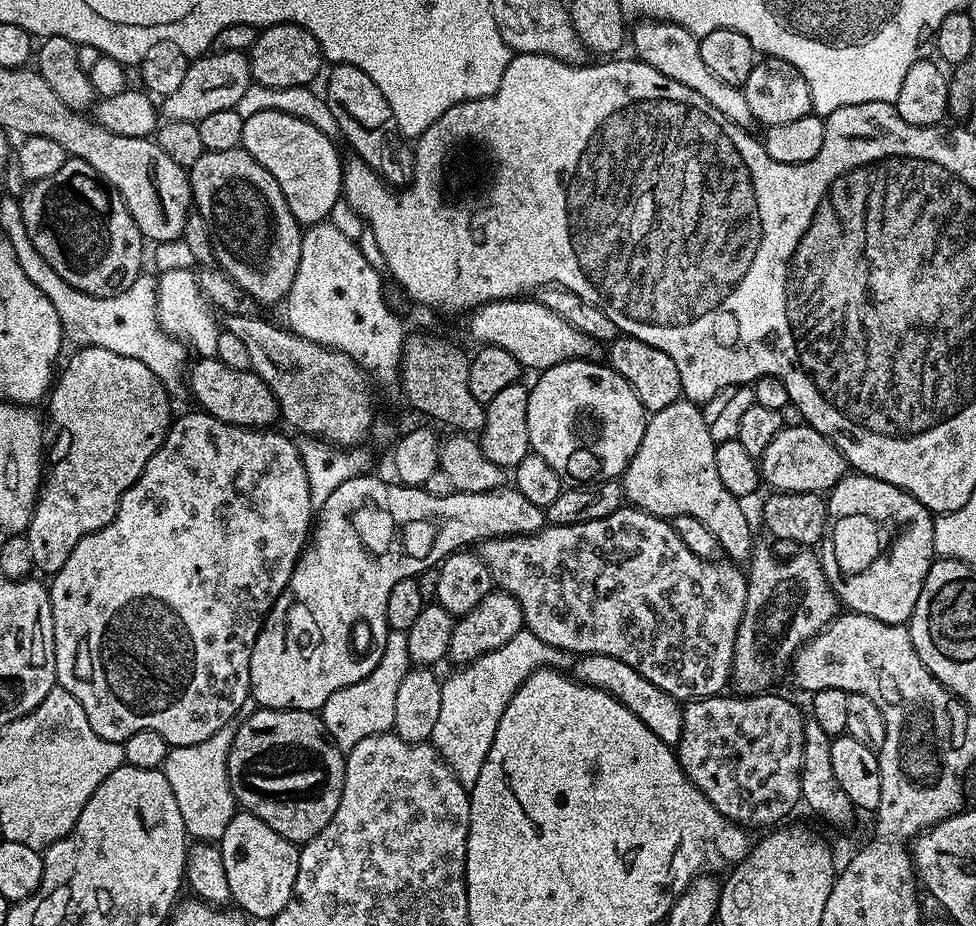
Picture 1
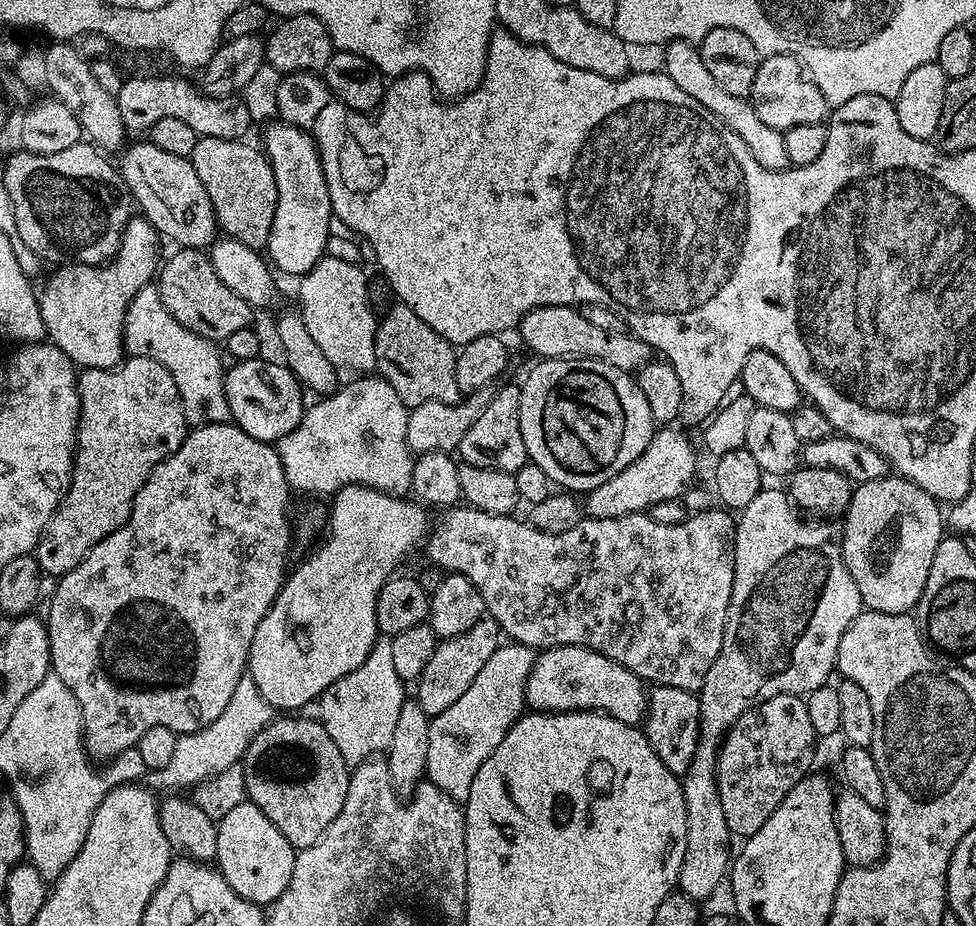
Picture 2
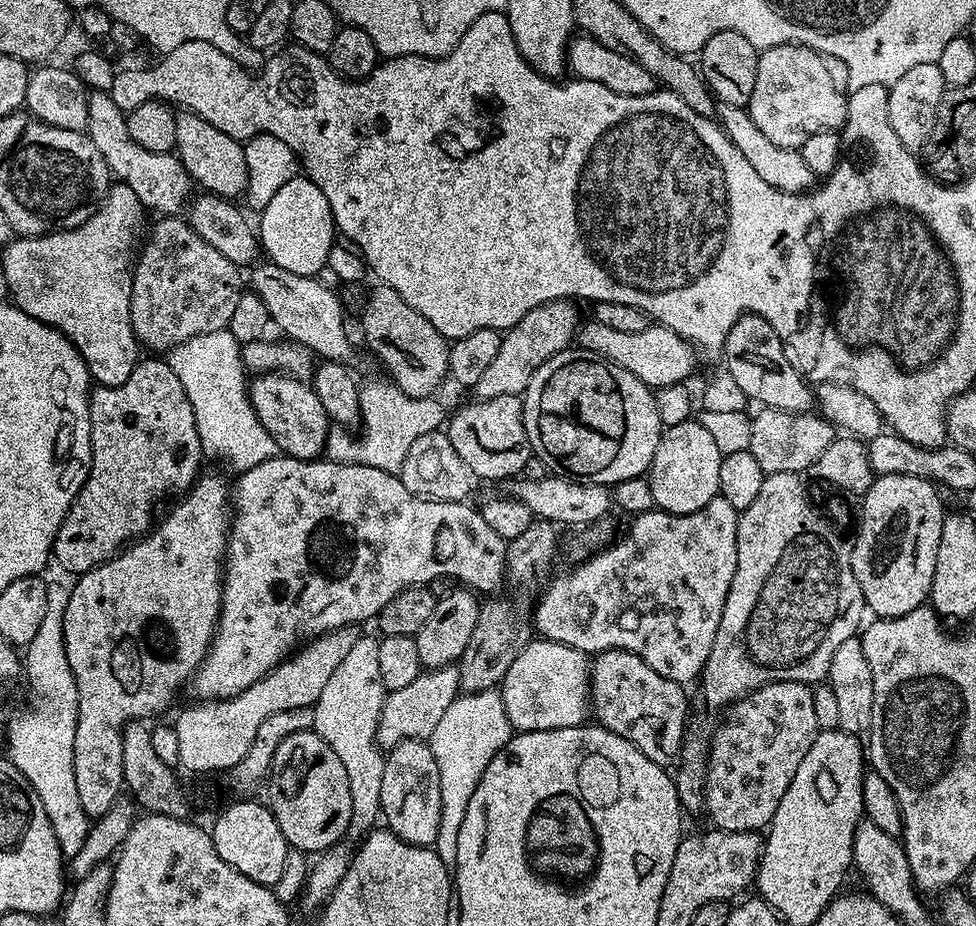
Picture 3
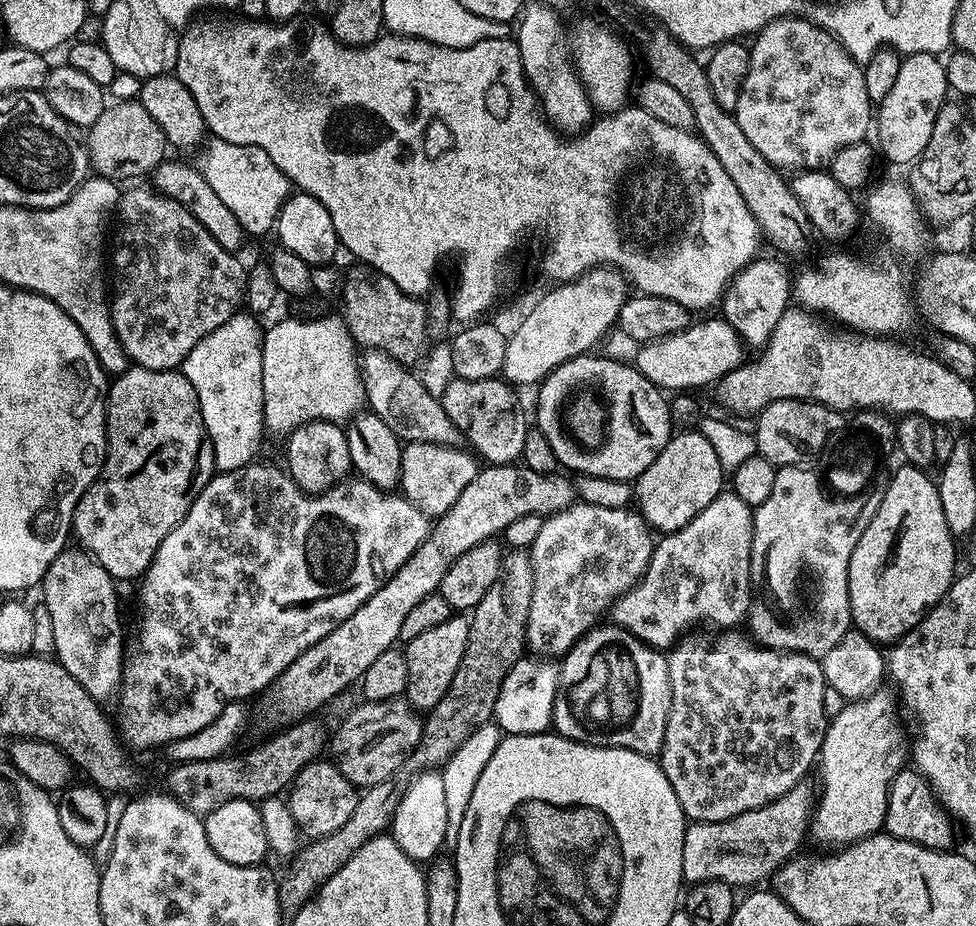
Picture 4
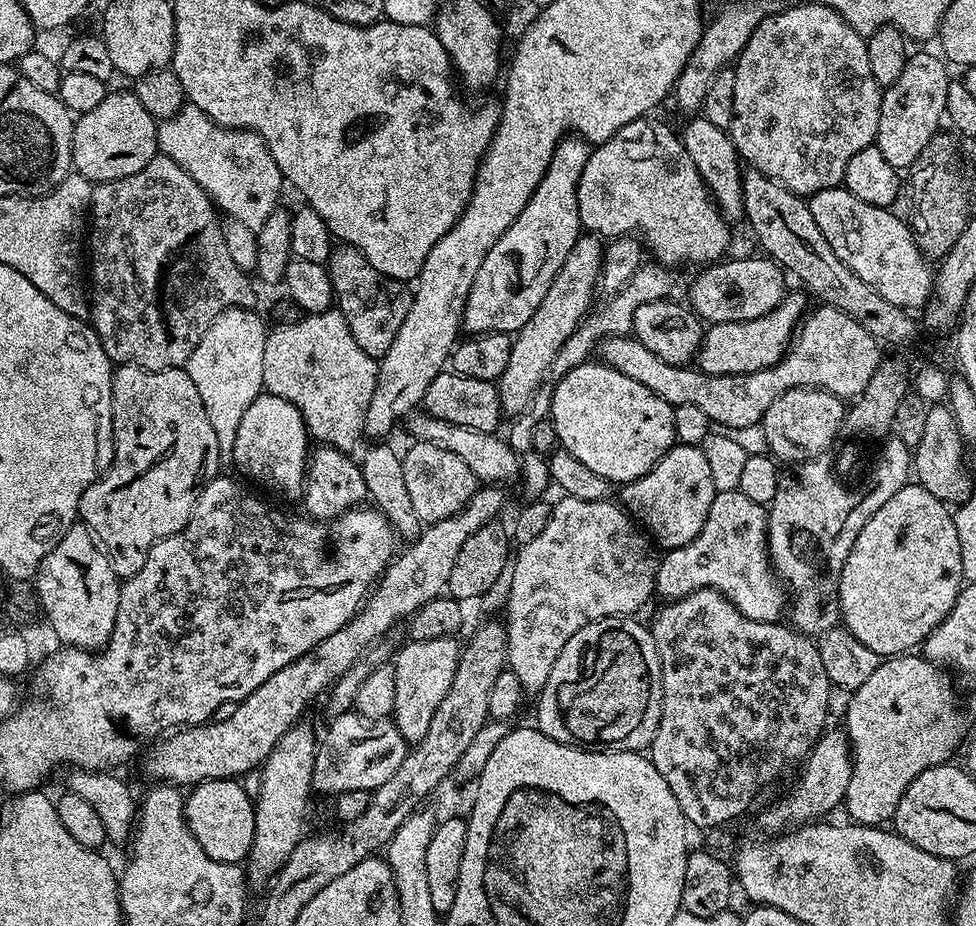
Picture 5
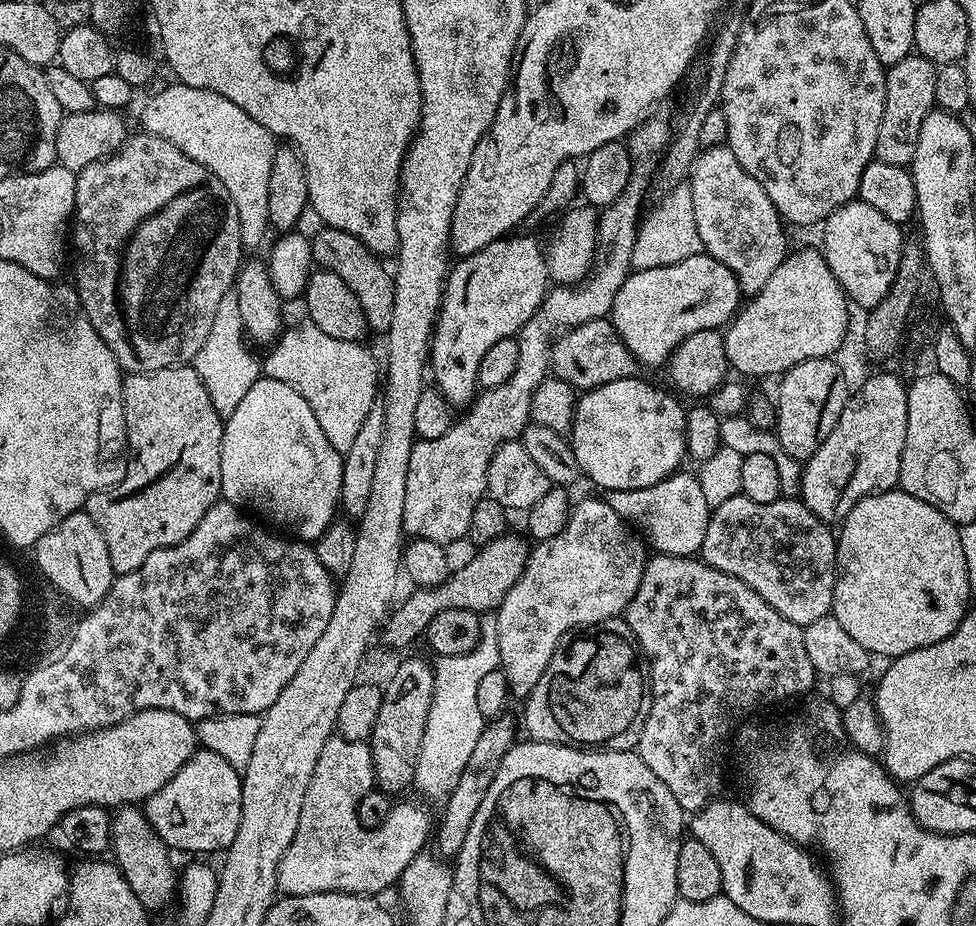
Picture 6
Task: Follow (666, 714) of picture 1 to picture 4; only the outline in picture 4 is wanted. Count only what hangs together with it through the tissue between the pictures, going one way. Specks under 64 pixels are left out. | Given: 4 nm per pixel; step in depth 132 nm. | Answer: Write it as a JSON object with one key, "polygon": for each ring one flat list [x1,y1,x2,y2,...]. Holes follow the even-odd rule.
{"polygon":[[521,657,503,679,493,719,505,735,528,736,530,733,545,732,551,727,553,704,556,702,556,692,559,688,560,668,557,663,543,659]]}

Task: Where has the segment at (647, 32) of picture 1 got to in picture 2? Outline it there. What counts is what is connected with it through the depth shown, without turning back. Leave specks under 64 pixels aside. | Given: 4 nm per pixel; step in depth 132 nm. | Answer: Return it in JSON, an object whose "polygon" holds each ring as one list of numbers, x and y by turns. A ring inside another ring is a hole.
{"polygon":[[672,40,663,49,663,52,662,71,664,75,670,77,681,90,686,90,686,94,690,94,690,98,702,102,702,106,706,106,706,110,714,113,721,122,728,125,730,130,734,130,734,134,738,134,738,138,742,138,742,142,746,142,746,150,750,150,750,154,754,154,754,158,758,158,758,166,775,172,782,172,789,167,784,133,779,132,774,126,766,126,766,122,762,122,762,118,758,118,758,110,754,110,751,99,728,93,713,78,710,70,706,70,706,65,702,63,700,49,695,43,686,40]]}

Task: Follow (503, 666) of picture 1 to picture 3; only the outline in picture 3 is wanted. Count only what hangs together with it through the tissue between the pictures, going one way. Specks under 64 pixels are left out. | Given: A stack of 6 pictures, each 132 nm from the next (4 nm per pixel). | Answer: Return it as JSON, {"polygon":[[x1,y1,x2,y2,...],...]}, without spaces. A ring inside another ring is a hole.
{"polygon":[[487,688,481,692,464,692,442,714,442,722,434,726,430,737,434,762,438,762,438,786,442,790,442,818,438,826,438,838,434,845,438,858,446,862,449,870,455,869,452,856,458,858,458,830,462,830,462,821,466,819,466,806,470,806,470,797,474,795,478,782,482,782,482,774,486,774,486,766,502,751,506,742,512,739,514,731,507,720,503,698,496,688]]}

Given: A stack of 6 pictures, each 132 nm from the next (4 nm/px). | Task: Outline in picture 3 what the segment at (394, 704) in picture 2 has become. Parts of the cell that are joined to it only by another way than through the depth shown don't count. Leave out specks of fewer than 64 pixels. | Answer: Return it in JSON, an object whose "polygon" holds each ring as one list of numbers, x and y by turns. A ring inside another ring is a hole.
{"polygon":[[361,635,350,654,342,658,338,670,327,680,322,694,313,707,313,729,323,738,326,746,338,754,342,766,346,769,346,778,350,778,350,802,352,817,348,827,348,836,363,838,377,827,381,819,380,799,382,798,382,770,385,753,376,743,376,731,382,714,386,689,382,680,379,662,380,640,377,637]]}

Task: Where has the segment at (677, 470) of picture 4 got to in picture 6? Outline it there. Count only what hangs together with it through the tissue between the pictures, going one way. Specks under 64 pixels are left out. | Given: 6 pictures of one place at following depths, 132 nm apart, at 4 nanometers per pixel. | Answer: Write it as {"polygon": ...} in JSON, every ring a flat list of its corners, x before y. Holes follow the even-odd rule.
{"polygon":[[680,470,654,486,608,492,606,499,624,521,639,531,645,530,645,537,655,553,664,556,693,556,699,553,708,529,711,508,703,495,697,475]]}

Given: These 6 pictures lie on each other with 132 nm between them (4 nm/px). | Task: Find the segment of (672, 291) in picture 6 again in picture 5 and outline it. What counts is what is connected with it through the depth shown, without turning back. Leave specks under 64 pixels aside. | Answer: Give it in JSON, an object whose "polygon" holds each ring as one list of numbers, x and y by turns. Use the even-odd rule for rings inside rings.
{"polygon":[[728,260,713,262,696,276,696,281,688,288,690,307,701,320,709,325,726,322,746,322,762,318,777,307,786,294,784,279,786,273,774,260]]}

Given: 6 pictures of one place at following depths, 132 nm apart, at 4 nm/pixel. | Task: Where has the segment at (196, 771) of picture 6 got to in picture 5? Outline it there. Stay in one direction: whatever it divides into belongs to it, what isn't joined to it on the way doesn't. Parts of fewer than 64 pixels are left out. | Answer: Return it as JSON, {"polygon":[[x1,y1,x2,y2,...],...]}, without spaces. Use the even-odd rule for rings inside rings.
{"polygon":[[239,779,231,780,203,780,200,784,191,789,192,793,184,796,184,820,188,824,188,829,192,831,194,838,198,838,198,846,223,864,240,864,248,856,250,846,254,842,254,807,253,797,248,796,246,789,240,785]]}

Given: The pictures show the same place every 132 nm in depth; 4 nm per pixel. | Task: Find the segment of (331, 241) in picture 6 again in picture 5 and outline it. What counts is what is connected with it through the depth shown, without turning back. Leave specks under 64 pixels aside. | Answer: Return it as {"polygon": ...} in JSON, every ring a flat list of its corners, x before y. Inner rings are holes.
{"polygon":[[333,247,326,261,328,277,332,280,332,295,337,309,344,315,345,322,354,336,354,341,366,354,379,358,390,350,390,342,398,335,398,329,410,310,412,292,403,280,395,280,370,266,356,248]]}

